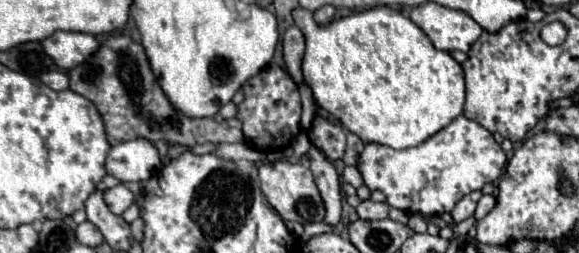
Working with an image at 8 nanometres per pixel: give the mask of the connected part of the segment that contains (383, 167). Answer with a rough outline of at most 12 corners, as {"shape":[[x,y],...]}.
{"shape":[[466,116],[356,164],[390,206],[428,216],[496,182],[506,154]]}

